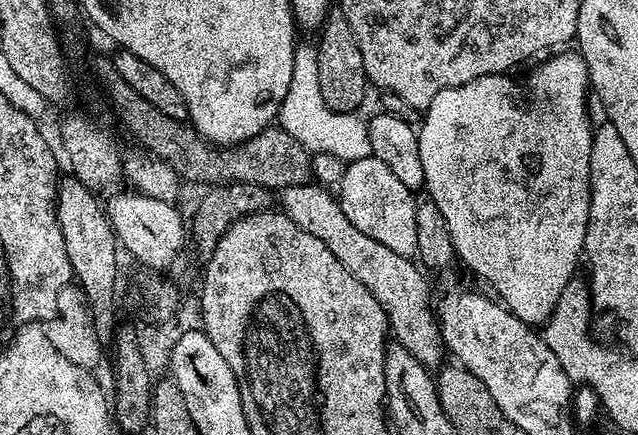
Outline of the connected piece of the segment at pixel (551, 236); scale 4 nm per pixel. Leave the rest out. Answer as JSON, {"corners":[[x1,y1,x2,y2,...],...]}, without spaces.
{"corners":[[556,51,551,55,545,56,540,66,532,73,532,78,528,81,528,89,532,92,532,97,511,97,512,85,507,80,509,79,503,73,495,73,494,75,486,75,478,79,470,79,470,83,462,83,462,87,450,87,446,91,438,91,438,95,434,95,434,99,430,102,427,109,423,110,422,120,418,125,418,136,420,139,420,154,422,155,422,171,424,172,424,189,428,190,433,196,435,203,438,205,438,210,442,211,442,217,445,219,445,227,448,228,450,239,452,240,455,249,455,256,461,261,464,260,464,265,468,269,473,269,490,288,491,292,509,309,515,317,522,319,528,325,540,327,545,324,555,309,555,304,558,303,559,296,562,295,563,289,577,276,576,264,581,264,582,254,584,251,584,240,586,239,586,227,588,226,588,212,590,211,590,199,592,198,592,180,590,179,590,147,592,146,592,135,594,132,593,122,588,122,588,97,590,101,590,82,588,79,588,68,583,57,579,52,564,53,568,51]]}

